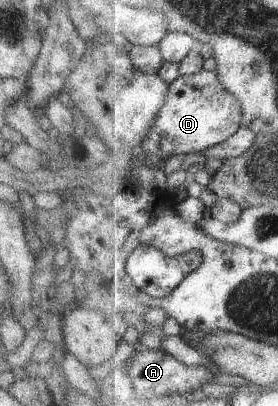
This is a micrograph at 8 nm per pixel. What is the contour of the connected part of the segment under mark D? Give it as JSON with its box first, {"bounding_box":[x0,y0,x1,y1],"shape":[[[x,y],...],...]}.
{"bounding_box":[138,70,243,158],"shape":[[[201,70],[194,76],[181,75],[171,84],[167,102],[161,108],[149,136],[145,138],[145,146],[141,146],[138,151],[165,155],[167,158],[179,154],[201,153],[201,150],[222,144],[239,132],[242,119],[243,104],[233,92],[228,92],[223,87],[216,71]]]}

